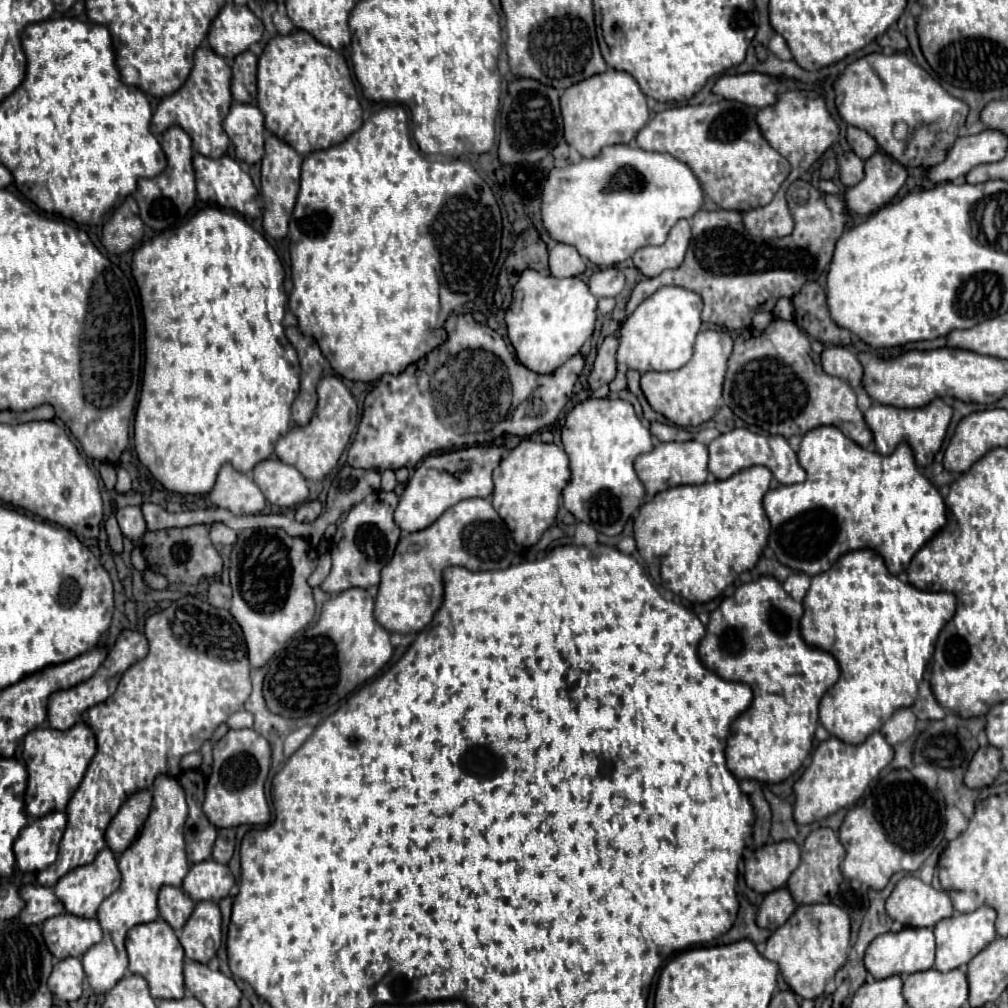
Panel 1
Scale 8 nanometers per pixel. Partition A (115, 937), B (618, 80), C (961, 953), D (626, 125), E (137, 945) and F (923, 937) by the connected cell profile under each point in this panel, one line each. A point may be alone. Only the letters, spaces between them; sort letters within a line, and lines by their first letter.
A
B D
C
E
F

